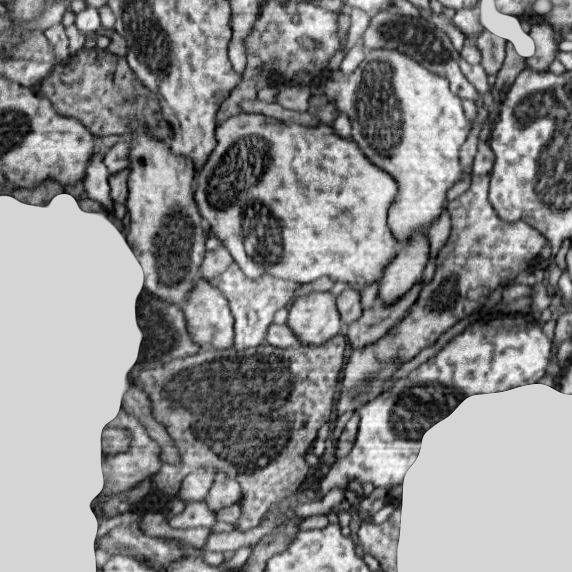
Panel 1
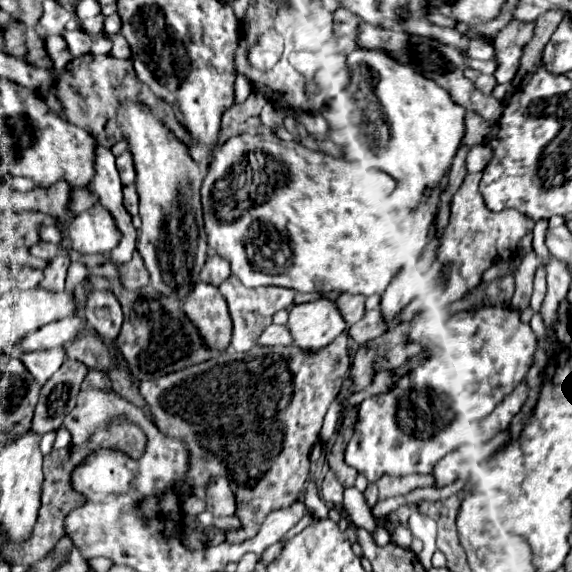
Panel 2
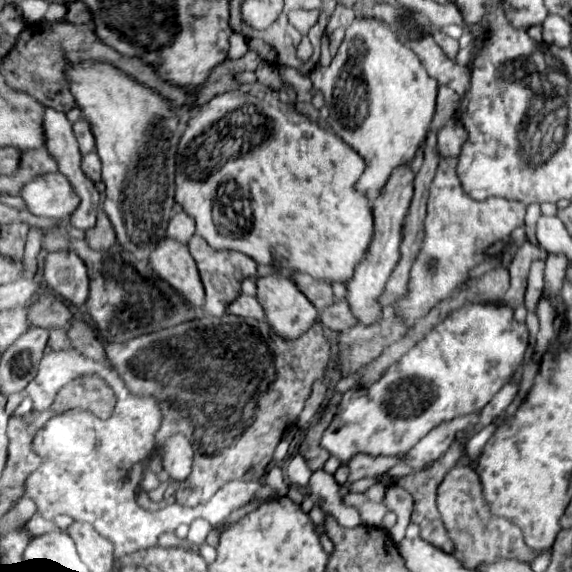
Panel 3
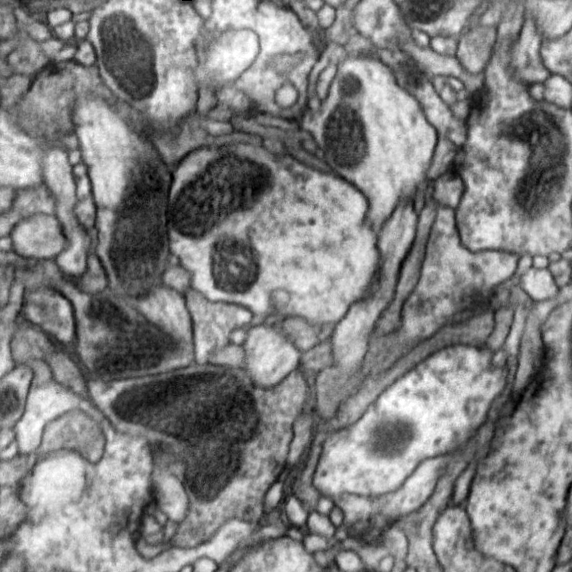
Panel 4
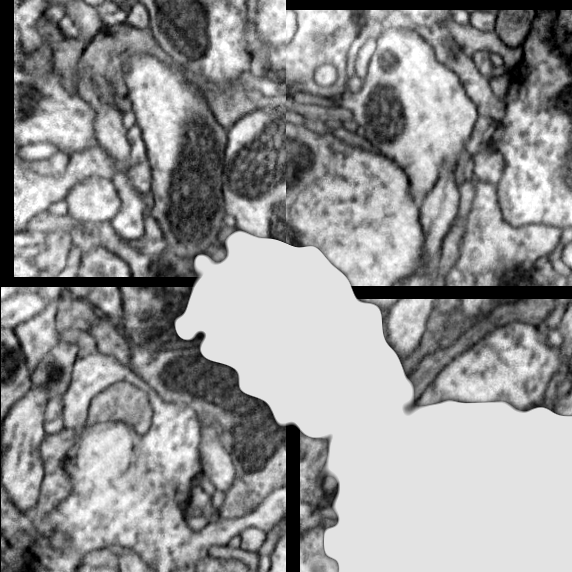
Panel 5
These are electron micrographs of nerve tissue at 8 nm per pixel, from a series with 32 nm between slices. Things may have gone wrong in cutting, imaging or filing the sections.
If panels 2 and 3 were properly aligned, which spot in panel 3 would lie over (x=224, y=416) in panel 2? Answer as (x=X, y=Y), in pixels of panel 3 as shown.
(x=200, y=381)

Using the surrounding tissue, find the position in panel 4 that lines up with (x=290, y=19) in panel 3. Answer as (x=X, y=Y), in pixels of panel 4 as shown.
(x=268, y=64)

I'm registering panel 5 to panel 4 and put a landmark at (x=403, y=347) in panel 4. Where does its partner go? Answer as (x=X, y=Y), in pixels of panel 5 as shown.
(x=461, y=327)

